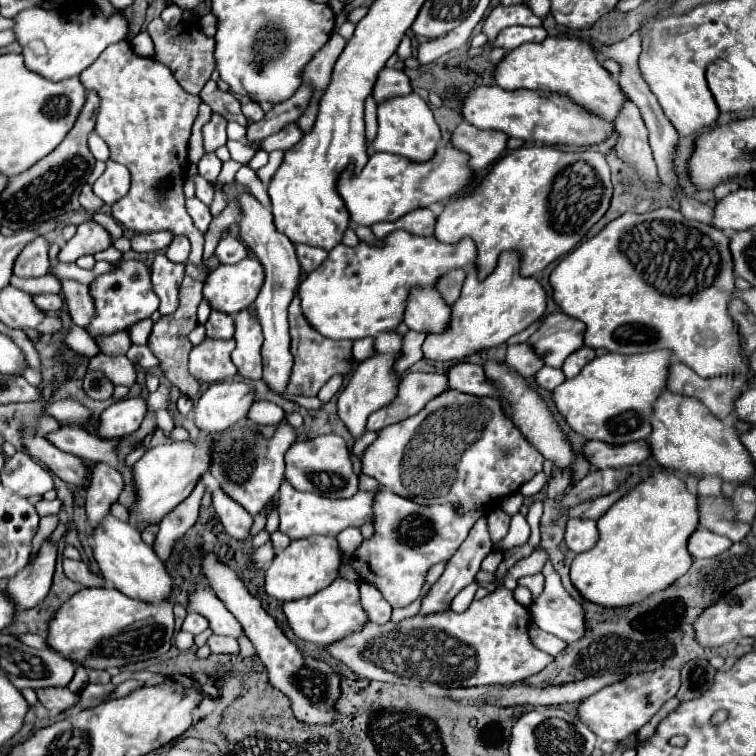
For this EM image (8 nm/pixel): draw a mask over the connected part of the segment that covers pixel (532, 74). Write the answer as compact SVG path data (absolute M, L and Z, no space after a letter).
M548 36L538 44L522 44L520 48L506 54L506 58L496 68L496 84L504 90L542 90L566 96L580 108L594 116L614 124L618 112L626 102L626 94L620 84L610 76L610 72L600 64L596 48L580 38L552 38Z

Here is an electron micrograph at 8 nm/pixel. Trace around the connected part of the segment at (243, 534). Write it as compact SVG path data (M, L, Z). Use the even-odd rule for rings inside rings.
M220 488L214 490L212 494L212 506L224 526L224 530L236 538L236 540L248 540L250 538L250 528L252 528L252 516L232 498L228 498Z

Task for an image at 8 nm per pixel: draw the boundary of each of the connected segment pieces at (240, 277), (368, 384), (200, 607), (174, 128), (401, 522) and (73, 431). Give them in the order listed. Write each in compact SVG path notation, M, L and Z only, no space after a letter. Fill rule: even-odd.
M246 258L234 266L218 266L208 274L204 298L212 308L228 314L238 314L248 308L264 284L264 266L256 258Z
M384 332L382 336L376 336L374 342L376 342L376 356L358 364L358 368L352 372L348 386L342 390L342 394L338 398L338 416L354 438L362 438L362 434L366 432L368 416L372 412L380 410L382 406L386 406L392 400L392 396L396 394L398 378L394 376L392 366L402 350L402 336L396 332Z
M198 584L196 594L192 594L190 610L206 616L212 632L218 636L230 636L238 640L244 634L238 620L226 610L226 606L214 596L214 592L206 592L204 584Z
M116 42L110 44L94 64L90 64L82 74L80 82L86 90L96 90L102 104L98 110L96 120L96 132L98 136L108 144L110 148L110 160L126 166L132 174L132 186L124 198L112 204L112 218L122 224L124 228L132 230L134 234L148 234L156 230L172 230L174 234L184 234L192 242L192 250L188 257L188 263L196 265L200 270L206 270L206 264L202 262L202 246L204 238L202 232L198 232L192 224L192 218L186 212L184 206L184 172L188 166L188 140L192 132L192 124L198 116L200 96L188 94L172 76L172 70L152 58L142 58L134 54L132 46L128 42ZM162 180L172 180L172 188L164 194L164 198L158 198L158 186Z
M382 490L376 496L374 512L376 522L372 540L362 542L356 554L352 558L344 556L344 560L356 568L364 582L374 584L392 608L404 608L418 600L430 566L450 560L450 556L466 540L476 518L484 516L484 512L466 512L464 516L456 516L452 506L420 506L390 490Z
M62 426L58 432L46 434L46 438L64 452L76 454L76 456L80 456L84 460L92 460L92 462L102 460L102 462L118 468L124 474L124 482L128 484L128 476L132 476L132 472L130 472L130 468L118 464L116 454L114 454L116 440L100 440L94 434L90 434L88 430L78 430L78 428L68 428L68 426Z

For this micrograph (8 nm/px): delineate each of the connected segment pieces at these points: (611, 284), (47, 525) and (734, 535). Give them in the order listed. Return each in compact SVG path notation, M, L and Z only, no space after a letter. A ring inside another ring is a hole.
M658 208L654 212L646 212L646 214L636 214L636 212L626 212L620 218L612 220L610 224L606 224L594 238L582 242L580 246L576 246L570 254L566 254L558 266L552 270L550 274L550 284L554 288L554 300L560 306L562 312L582 320L586 324L586 334L584 334L584 342L590 348L606 348L608 352L616 352L616 354L640 354L640 352L652 352L652 350L662 350L668 348L674 352L676 360L684 362L686 366L690 366L698 376L702 378L714 378L714 376L744 376L746 378L746 388L750 388L754 384L754 374L748 366L748 360L744 360L744 344L742 344L742 336L736 330L736 322L732 320L732 316L728 314L728 304L732 298L732 290L736 290L734 286L734 264L732 264L732 256L728 250L728 236L704 222L696 222L696 220L688 220L684 218L678 210L674 208Z
M57 515L42 517L39 521L39 526L32 540L32 552L28 561L33 562L42 542L55 530L59 522Z
M722 494L716 498L700 496L700 528L708 528L716 534L730 538L732 542L740 542L748 536L750 524L732 520L734 514L728 506L730 504Z

